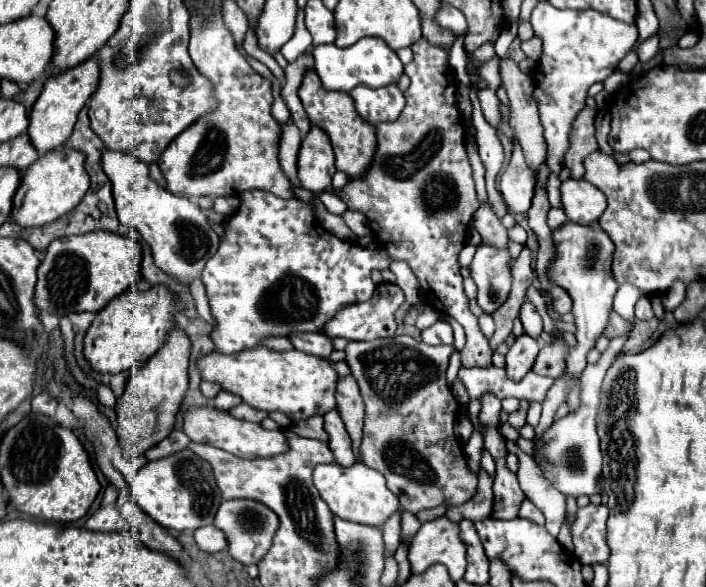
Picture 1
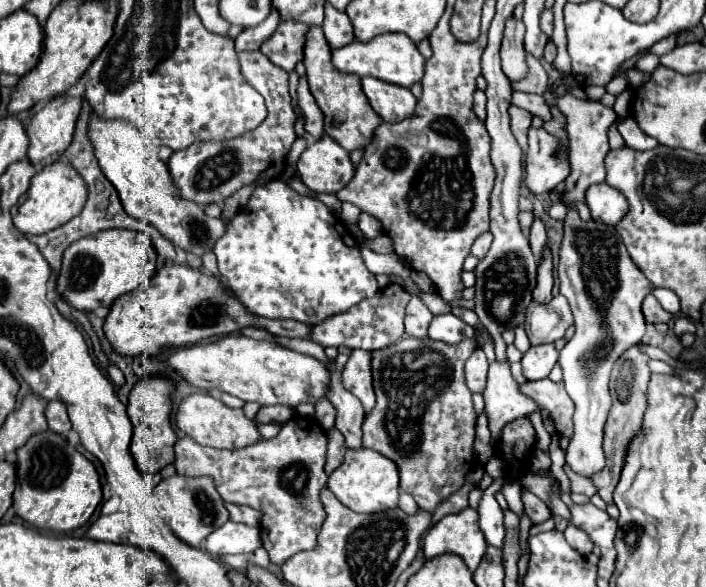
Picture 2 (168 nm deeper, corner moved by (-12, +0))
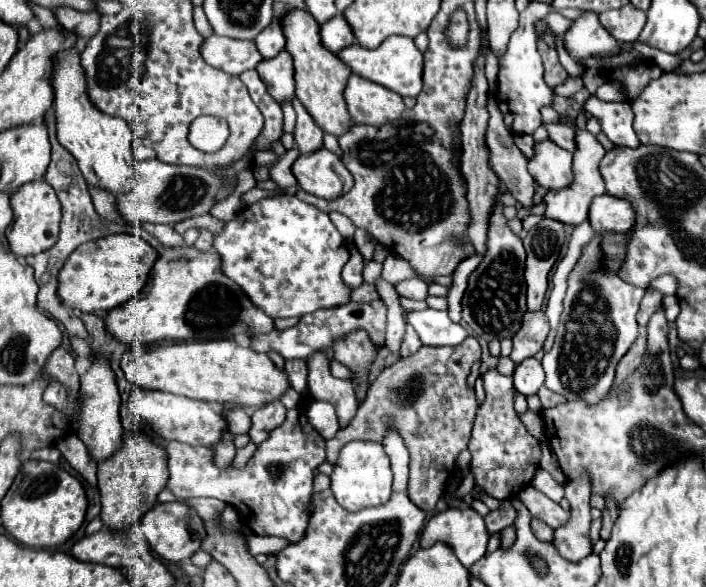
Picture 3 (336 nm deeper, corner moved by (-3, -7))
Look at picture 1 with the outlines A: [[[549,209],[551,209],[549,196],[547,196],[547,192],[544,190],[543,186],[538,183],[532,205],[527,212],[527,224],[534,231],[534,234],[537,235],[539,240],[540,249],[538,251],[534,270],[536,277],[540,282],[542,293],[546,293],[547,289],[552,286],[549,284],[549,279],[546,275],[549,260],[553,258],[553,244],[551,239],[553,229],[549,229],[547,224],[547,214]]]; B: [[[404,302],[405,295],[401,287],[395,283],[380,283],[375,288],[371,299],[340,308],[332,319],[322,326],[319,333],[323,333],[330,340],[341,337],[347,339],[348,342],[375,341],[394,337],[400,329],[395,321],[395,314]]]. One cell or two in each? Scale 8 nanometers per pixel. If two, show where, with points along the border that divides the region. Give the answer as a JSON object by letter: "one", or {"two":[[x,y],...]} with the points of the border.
{"A":"one","B":"one"}

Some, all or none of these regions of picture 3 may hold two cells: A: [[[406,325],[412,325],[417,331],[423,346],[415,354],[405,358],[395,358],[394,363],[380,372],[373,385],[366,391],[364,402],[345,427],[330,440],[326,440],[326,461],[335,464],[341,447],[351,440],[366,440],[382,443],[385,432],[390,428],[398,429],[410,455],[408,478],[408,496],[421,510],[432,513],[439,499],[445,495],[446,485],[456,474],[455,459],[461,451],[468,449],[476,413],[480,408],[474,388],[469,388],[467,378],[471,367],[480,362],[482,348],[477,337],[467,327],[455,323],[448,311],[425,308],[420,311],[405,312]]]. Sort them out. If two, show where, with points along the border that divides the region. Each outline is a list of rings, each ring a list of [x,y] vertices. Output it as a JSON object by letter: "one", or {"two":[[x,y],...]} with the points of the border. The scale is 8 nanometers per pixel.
{"A":{"two":[[470,333],[461,343],[456,345],[423,345]]}}

